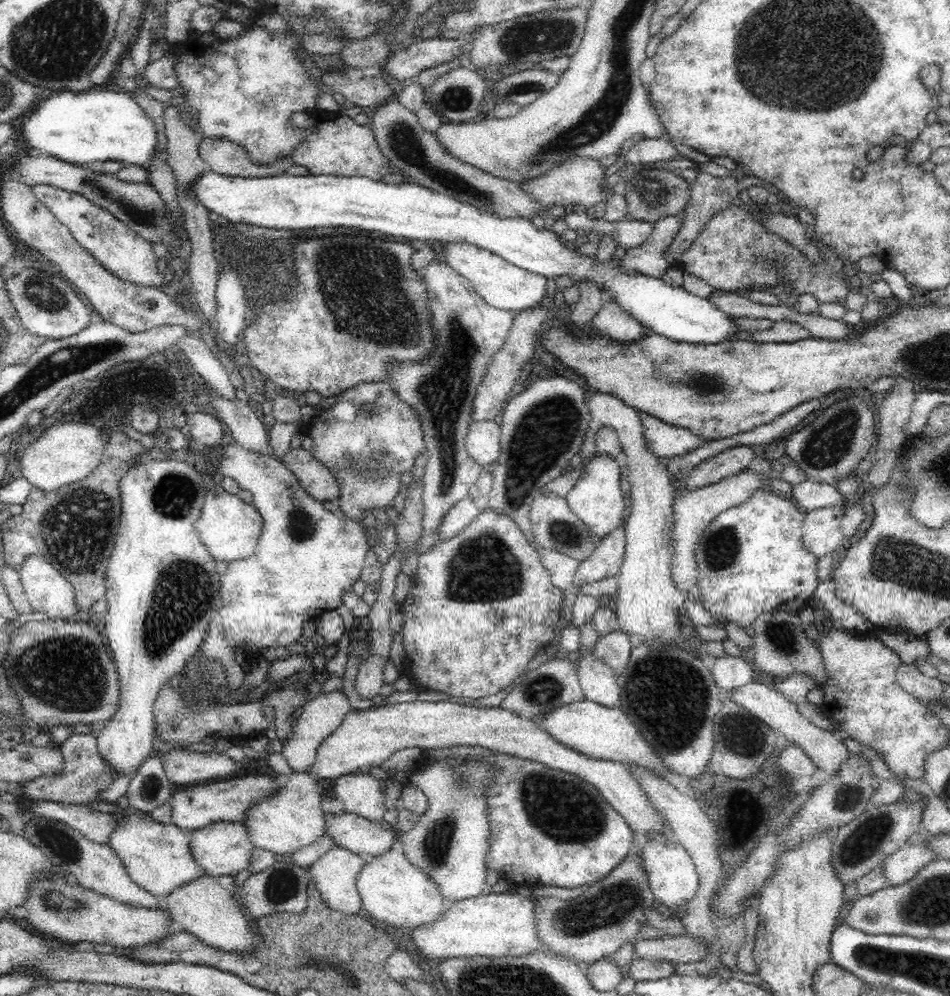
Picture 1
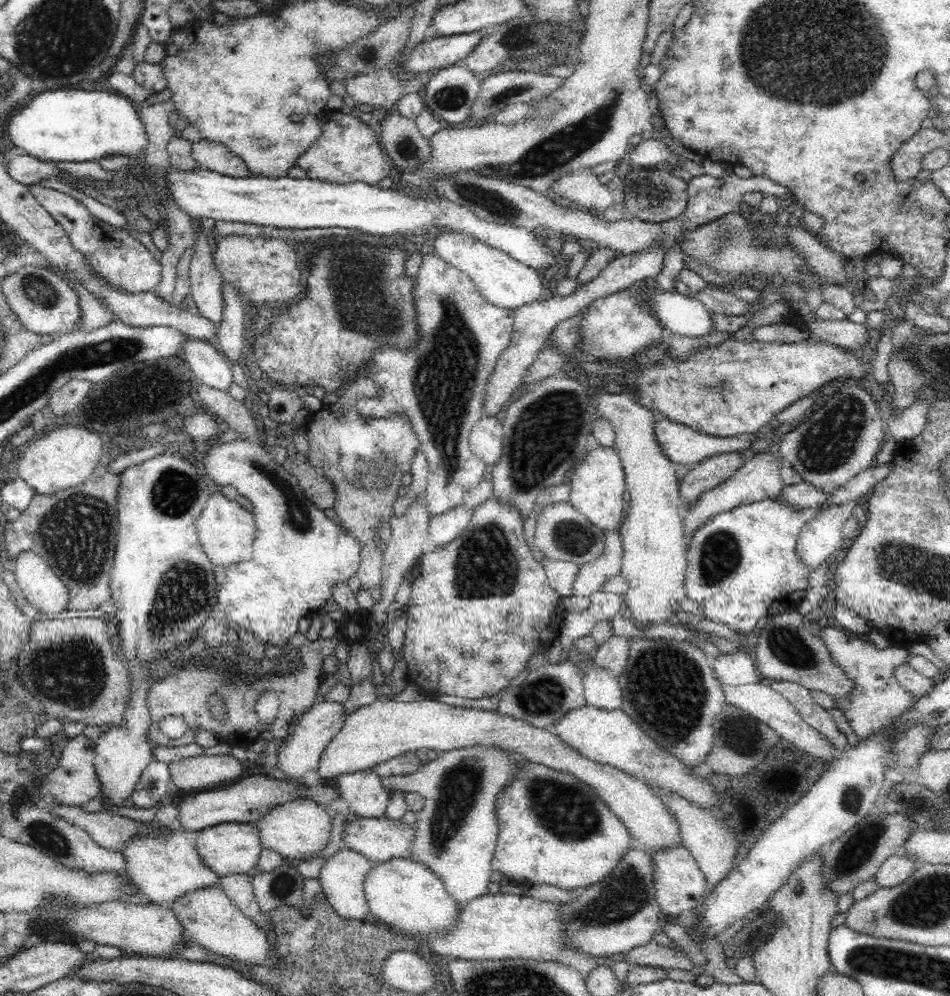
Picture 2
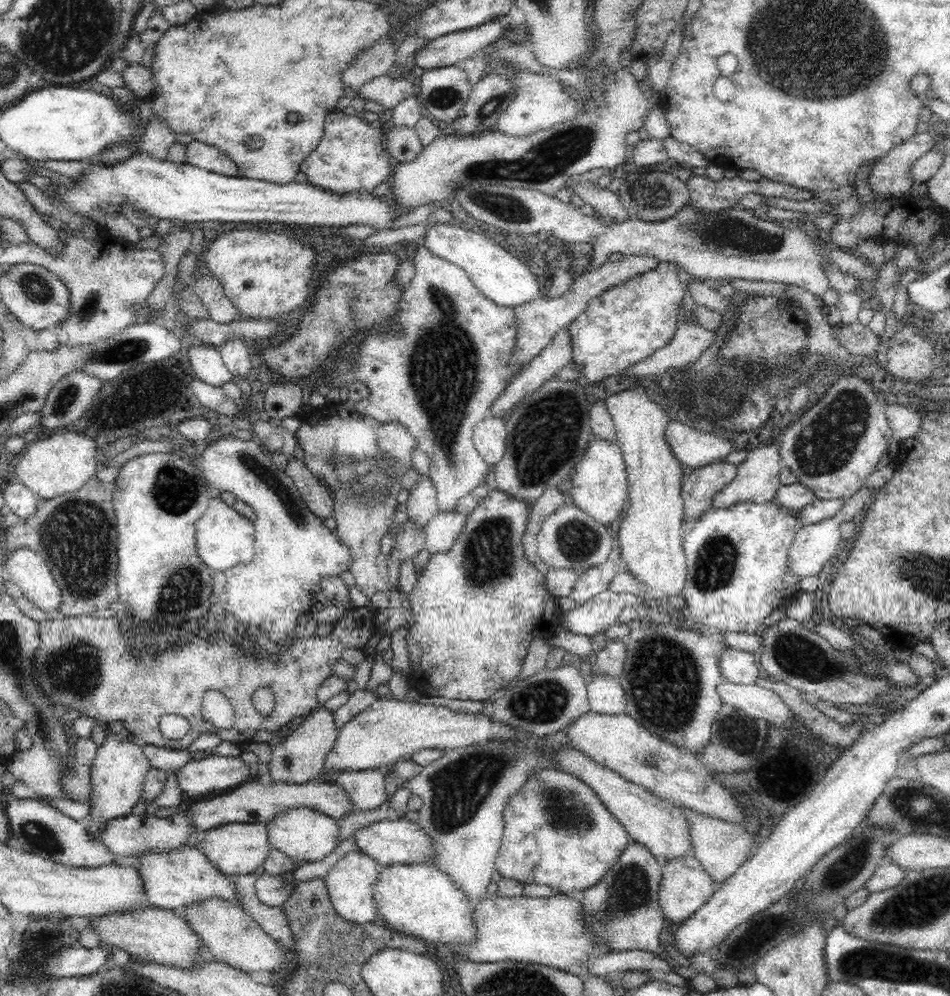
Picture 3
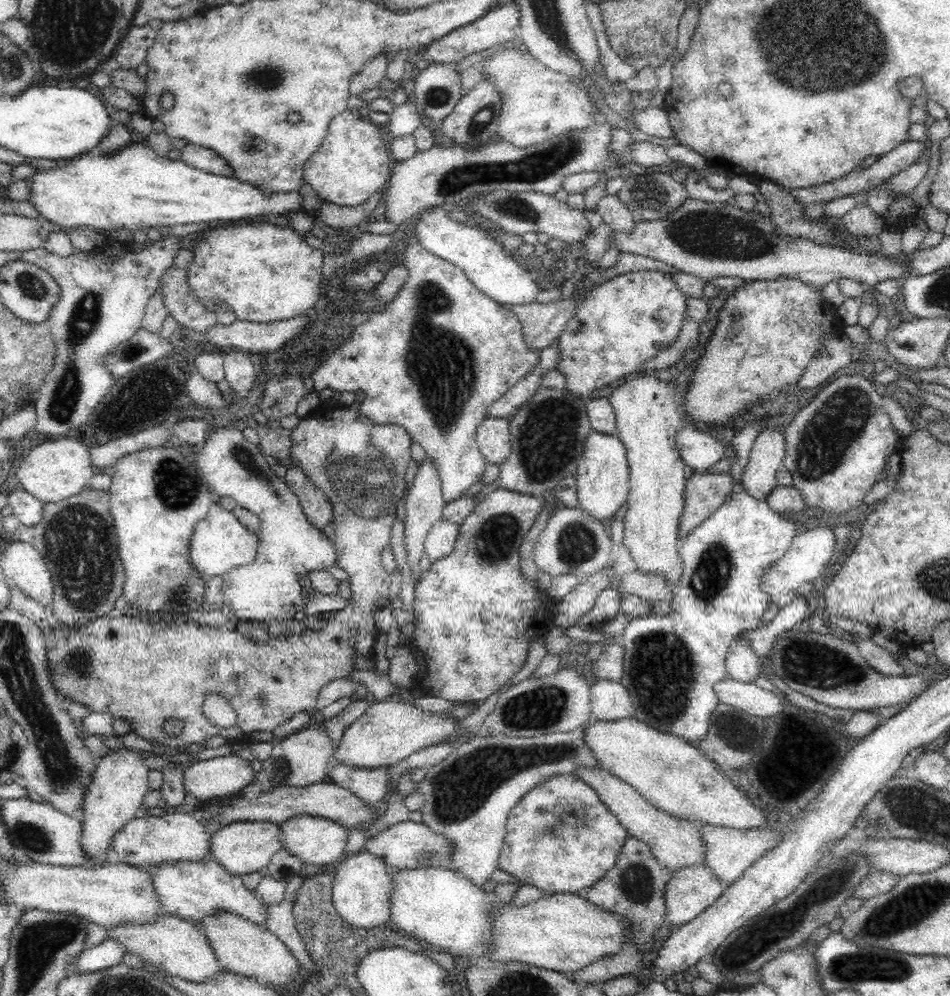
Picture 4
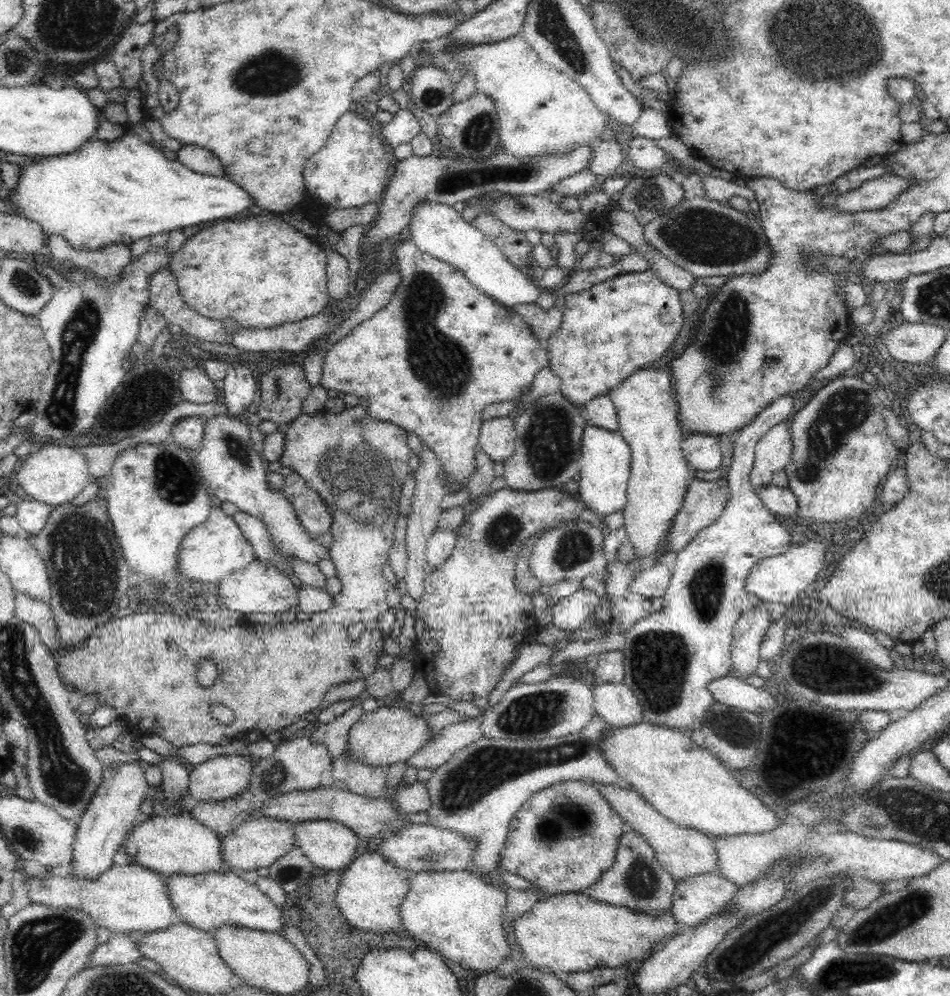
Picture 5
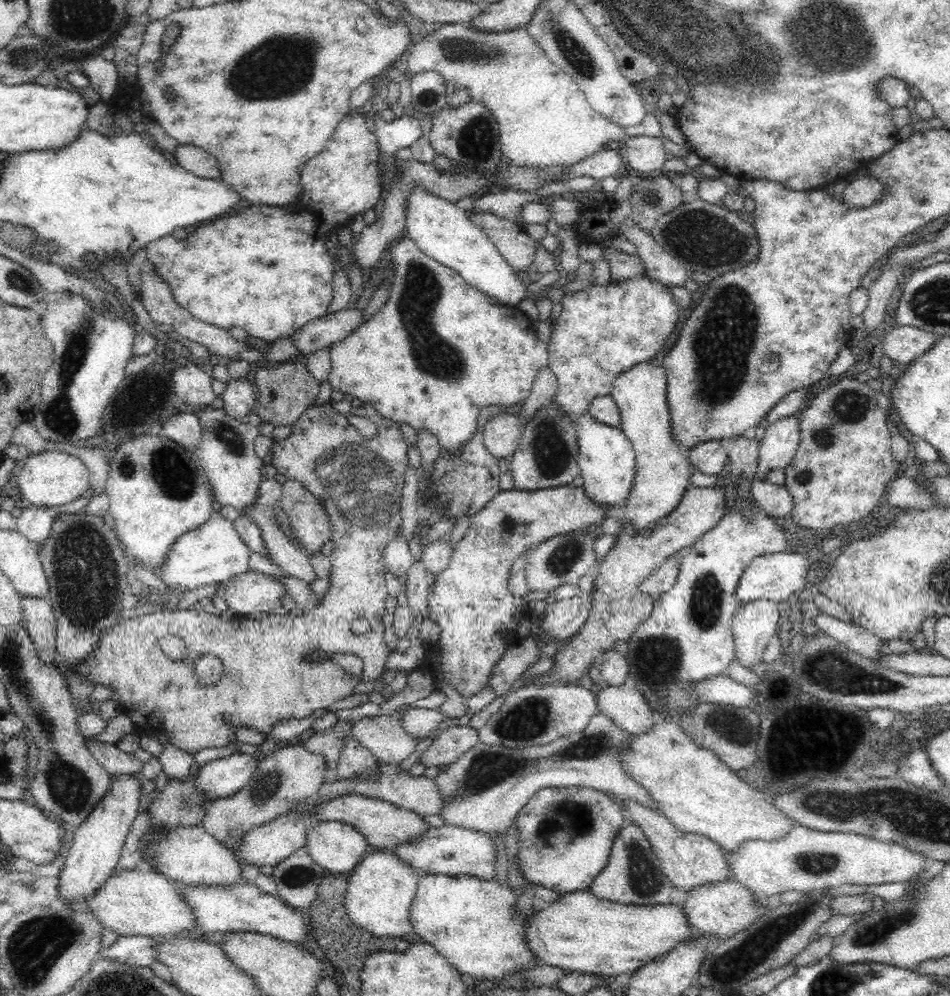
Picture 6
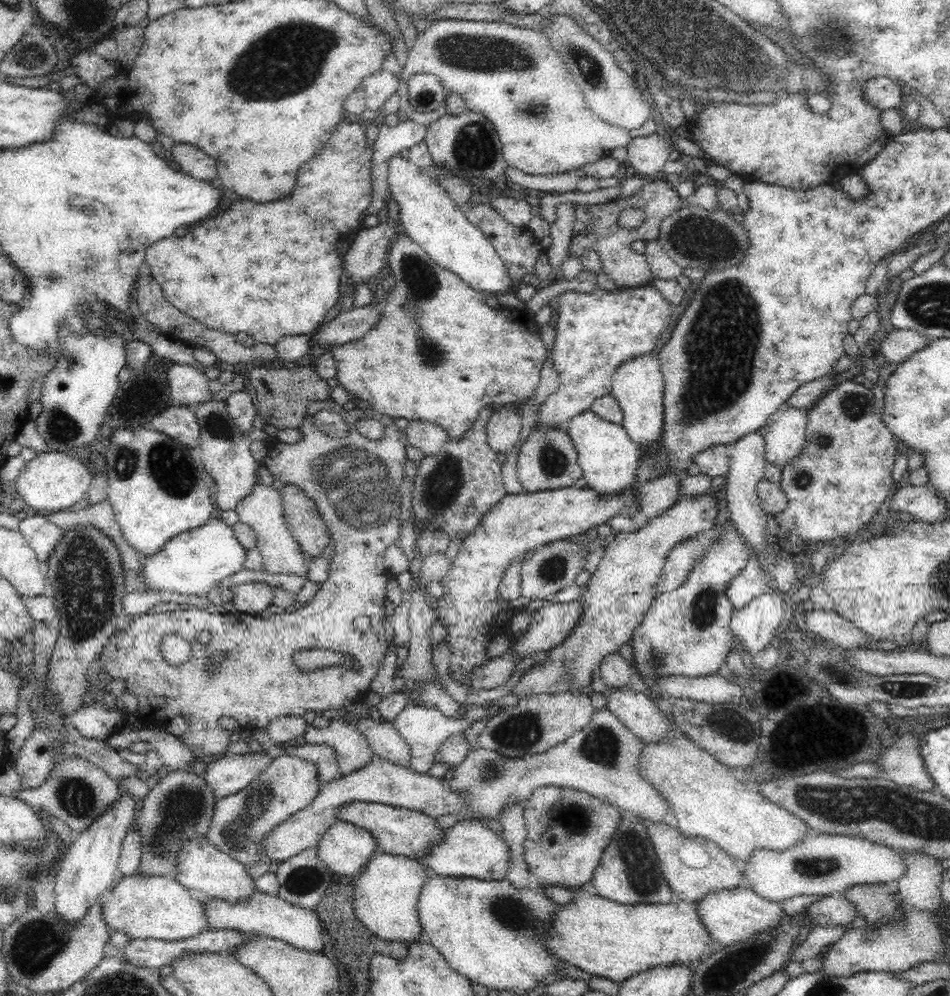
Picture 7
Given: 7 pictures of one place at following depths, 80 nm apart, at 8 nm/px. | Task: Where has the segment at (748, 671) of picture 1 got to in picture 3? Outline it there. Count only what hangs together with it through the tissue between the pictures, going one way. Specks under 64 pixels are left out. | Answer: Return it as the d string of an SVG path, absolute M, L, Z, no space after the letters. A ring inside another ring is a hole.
M732 648L722 654L720 671L724 680L740 684L752 684L762 675L754 654Z

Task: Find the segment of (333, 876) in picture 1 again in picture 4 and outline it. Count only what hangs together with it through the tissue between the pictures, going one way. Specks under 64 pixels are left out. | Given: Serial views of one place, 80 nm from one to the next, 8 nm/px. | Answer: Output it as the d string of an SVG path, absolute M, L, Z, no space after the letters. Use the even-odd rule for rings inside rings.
M363 849L355 855L347 856L335 867L335 879L332 887L333 904L339 916L348 924L358 928L376 928L386 926L392 921L390 906L393 891L394 868L381 858Z

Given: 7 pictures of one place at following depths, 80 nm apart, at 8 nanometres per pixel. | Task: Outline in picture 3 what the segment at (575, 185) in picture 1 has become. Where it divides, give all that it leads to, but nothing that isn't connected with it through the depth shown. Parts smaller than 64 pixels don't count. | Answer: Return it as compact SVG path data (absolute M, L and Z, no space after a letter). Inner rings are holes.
M580 184L572 188L571 192L582 198L585 204L594 207L597 217L609 220L612 224L624 224L630 219L620 198L609 189L602 190L597 184Z

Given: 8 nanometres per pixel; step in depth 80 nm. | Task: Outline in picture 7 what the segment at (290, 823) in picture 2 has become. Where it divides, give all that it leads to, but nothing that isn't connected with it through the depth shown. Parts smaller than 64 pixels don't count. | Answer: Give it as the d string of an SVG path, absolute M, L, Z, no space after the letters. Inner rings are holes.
M338 821L317 844L317 855L336 876L357 878L382 851L371 832L355 824Z

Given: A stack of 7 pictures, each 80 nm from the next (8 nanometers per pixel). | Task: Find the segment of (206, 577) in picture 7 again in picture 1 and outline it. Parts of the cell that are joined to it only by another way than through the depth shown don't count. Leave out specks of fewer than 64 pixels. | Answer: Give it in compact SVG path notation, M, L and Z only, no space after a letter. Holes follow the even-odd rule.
M209 486L206 488L205 503L200 518L195 522L195 529L214 562L230 564L247 559L252 554L262 532L262 519L253 505L242 501L238 495L229 494L222 487Z

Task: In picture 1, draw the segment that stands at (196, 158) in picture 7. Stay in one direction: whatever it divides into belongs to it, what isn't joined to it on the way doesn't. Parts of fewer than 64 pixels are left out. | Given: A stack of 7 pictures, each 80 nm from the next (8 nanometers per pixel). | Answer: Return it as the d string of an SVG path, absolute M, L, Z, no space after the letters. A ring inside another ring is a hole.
M203 137L198 153L206 168L225 176L268 177L285 175L282 162L260 166L252 163L248 154L236 144L228 140L216 140Z

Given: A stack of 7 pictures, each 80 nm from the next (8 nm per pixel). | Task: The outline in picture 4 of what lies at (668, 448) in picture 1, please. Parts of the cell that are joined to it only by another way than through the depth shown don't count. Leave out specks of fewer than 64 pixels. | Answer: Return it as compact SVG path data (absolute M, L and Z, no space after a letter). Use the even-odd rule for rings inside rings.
M685 424L678 430L676 446L688 471L692 473L707 471L724 457L719 440Z

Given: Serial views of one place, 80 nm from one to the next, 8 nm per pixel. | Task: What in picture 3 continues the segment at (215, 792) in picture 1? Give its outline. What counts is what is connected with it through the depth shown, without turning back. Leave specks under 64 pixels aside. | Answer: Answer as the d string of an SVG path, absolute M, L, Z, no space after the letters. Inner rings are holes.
M248 781L232 791L190 805L186 815L191 818L198 833L202 834L225 824L269 823L276 815L299 808L312 809L337 822L358 811L347 792L336 784L310 781L301 785L288 783L260 785L258 781Z

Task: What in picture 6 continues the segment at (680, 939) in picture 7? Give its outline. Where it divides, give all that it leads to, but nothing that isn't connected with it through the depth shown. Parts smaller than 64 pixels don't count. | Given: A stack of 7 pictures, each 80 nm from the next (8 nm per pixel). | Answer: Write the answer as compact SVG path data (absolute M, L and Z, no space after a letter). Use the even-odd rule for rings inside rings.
M589 890L565 893L560 900L543 905L528 919L525 940L541 963L558 966L564 970L580 971L589 975L605 977L634 974L645 964L668 954L678 945L689 945L702 933L688 922L683 906L670 904L654 904L654 906L625 905L609 900L596 898Z

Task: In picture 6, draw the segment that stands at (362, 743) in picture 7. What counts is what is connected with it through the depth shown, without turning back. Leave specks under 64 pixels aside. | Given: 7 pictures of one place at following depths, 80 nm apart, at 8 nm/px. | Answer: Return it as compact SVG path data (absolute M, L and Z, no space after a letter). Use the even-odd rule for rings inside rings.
M348 732L348 736L342 738L342 752L340 752L338 768L335 779L348 779L351 777L374 777L377 770L377 759L357 738Z

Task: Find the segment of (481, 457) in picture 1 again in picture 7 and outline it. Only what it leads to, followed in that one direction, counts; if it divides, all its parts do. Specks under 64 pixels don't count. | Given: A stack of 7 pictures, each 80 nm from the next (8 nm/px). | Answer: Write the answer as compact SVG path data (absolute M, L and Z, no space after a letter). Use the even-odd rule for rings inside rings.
M501 408L492 413L487 426L487 443L492 450L504 452L514 448L521 437L523 422L518 410Z

